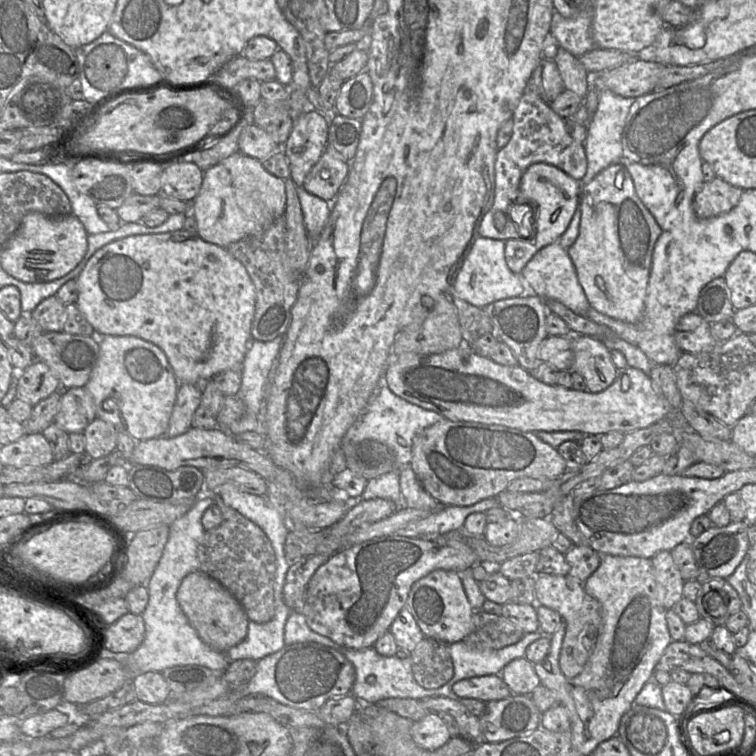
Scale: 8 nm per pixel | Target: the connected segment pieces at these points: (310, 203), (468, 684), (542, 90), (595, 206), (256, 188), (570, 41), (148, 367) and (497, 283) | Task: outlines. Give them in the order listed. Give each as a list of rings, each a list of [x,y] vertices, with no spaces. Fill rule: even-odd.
[[[297,187],[304,223],[310,237],[316,240],[323,231],[331,212],[331,202],[308,193],[304,187]]]
[[[484,675],[462,679],[452,687],[457,698],[473,698],[484,702],[502,700],[512,692],[498,675]]]
[[[542,56],[532,73],[527,90],[537,93],[549,105],[565,90],[554,59],[551,60]]]
[[[621,164],[608,166],[580,188],[579,207],[579,234],[569,256],[591,308],[619,321],[638,322],[644,313],[660,226],[637,196],[632,177]]]
[[[236,152],[204,171],[200,191],[189,204],[197,221],[199,236],[226,248],[245,237],[262,233],[284,216],[285,180],[269,173],[262,160]]]
[[[593,7],[585,8],[573,18],[564,18],[554,11],[550,33],[560,47],[579,57],[596,48],[591,34],[593,16]]]
[[[100,335],[97,340],[99,356],[84,386],[93,397],[96,417],[112,423],[118,432],[126,433],[136,441],[166,435],[180,383],[163,350],[135,336]]]
[[[477,237],[452,288],[452,297],[459,297],[473,306],[483,308],[496,301],[519,297],[524,293],[521,274],[514,274],[505,259],[505,241]]]

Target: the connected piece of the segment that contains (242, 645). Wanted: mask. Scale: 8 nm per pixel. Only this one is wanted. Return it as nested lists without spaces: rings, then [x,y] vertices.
[[[285,555],[276,556],[276,573],[274,579],[275,614],[266,623],[248,622],[248,632],[243,641],[229,648],[226,655],[230,661],[252,659],[258,661],[263,657],[281,650],[284,646],[284,627],[292,612],[284,603],[283,586],[290,564]]]

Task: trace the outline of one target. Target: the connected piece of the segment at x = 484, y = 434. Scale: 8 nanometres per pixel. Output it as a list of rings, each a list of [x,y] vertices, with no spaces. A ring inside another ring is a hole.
[[[445,418],[415,435],[410,467],[426,492],[441,506],[472,506],[483,499],[496,498],[516,479],[556,480],[567,470],[566,462],[558,450],[543,442],[534,432]]]

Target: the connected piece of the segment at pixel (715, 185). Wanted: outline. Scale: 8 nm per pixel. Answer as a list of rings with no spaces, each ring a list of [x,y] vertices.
[[[719,177],[704,182],[693,199],[693,210],[700,219],[710,219],[731,211],[740,201],[741,188]]]

